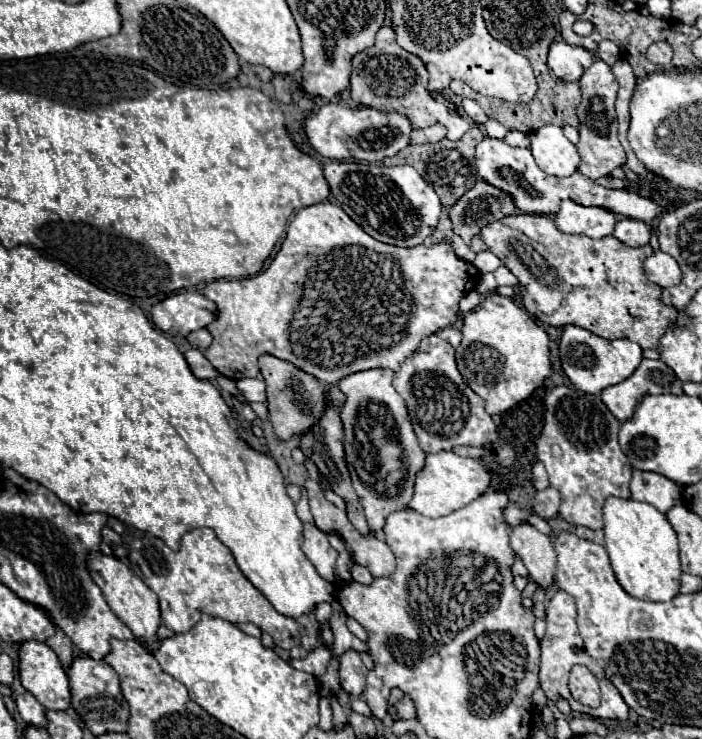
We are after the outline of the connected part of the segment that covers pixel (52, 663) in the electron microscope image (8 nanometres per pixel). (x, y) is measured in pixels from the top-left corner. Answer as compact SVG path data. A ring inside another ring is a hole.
M37 640L21 644L19 676L23 688L29 690L45 710L67 710L71 706L67 674L47 644Z

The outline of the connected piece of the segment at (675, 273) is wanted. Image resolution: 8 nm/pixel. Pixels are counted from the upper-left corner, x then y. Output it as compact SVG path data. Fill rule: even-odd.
M661 250L651 254L645 260L643 268L645 268L645 276L653 284L657 284L661 288L669 288L669 286L675 286L675 284L681 282L681 268L679 268L679 264L669 254L665 254Z

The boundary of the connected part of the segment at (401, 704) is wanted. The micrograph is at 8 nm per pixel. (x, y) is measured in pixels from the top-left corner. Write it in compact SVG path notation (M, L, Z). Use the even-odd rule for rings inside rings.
M403 696L399 702L397 702L397 712L399 712L399 718L403 720L409 720L409 718L415 718L415 704L409 696Z

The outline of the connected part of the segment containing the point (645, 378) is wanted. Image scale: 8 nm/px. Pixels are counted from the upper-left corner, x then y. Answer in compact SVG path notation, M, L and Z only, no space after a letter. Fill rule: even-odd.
M643 358L639 368L623 382L603 390L601 398L611 414L625 422L635 414L639 400L647 394L677 394L681 396L681 380L661 360Z

